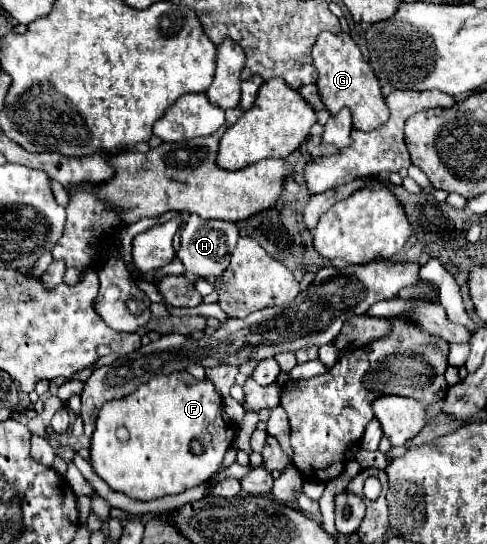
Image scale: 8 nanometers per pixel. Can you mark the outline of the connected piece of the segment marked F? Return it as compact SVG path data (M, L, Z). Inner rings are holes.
M188 372L158 376L142 384L126 398L106 402L96 420L96 430L90 444L90 464L94 472L114 490L132 500L156 500L162 496L180 494L188 488L208 482L222 466L224 452L236 436L236 426L226 416L222 396L210 380L196 380Z

